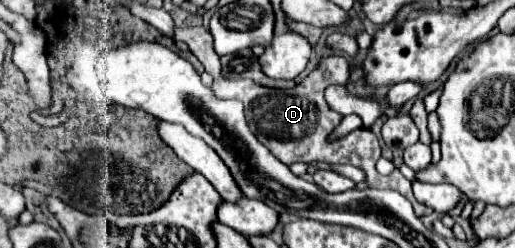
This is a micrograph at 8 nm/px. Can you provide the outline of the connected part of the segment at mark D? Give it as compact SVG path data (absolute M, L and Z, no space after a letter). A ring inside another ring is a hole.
M176 27L174 31L176 41L184 41L190 51L198 57L198 61L204 65L206 73L210 73L214 77L212 83L212 91L218 95L218 99L238 99L244 103L246 107L246 121L250 123L250 131L254 131L254 135L258 135L258 141L268 147L268 151L278 157L282 163L290 165L294 161L326 161L326 163L348 163L348 165L356 165L366 173L366 183L368 187L378 187L378 189L394 189L398 193L402 193L414 207L414 213L418 217L422 215L430 215L430 207L418 203L412 195L412 183L396 169L394 173L388 176L382 176L376 170L376 163L381 157L381 143L378 137L368 131L368 129L356 129L340 139L330 141L332 131L340 125L342 115L332 111L328 107L328 103L324 101L324 89L322 85L330 85L330 83L346 83L350 79L350 71L348 71L348 63L342 55L324 55L318 61L318 67L306 77L302 79L298 85L294 85L292 89L270 89L270 87L262 87L258 83L250 83L250 79L242 79L242 81L234 81L234 79L226 79L222 75L220 69L220 57L214 51L214 39L210 35L210 31L206 31L204 27Z

